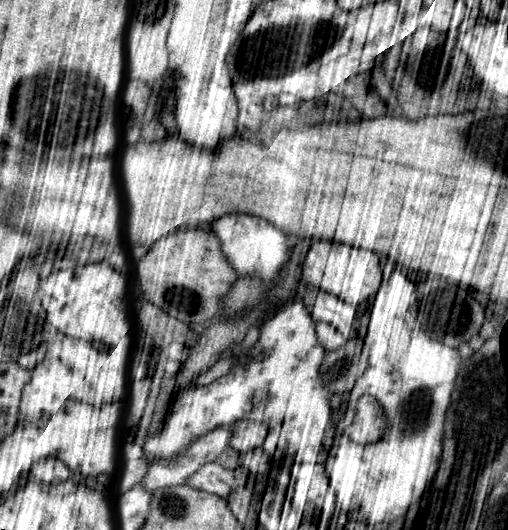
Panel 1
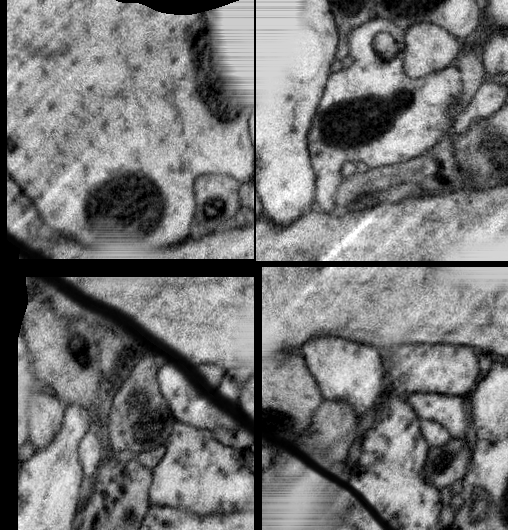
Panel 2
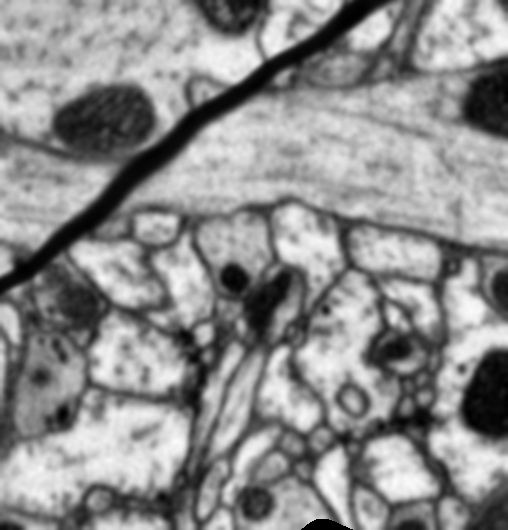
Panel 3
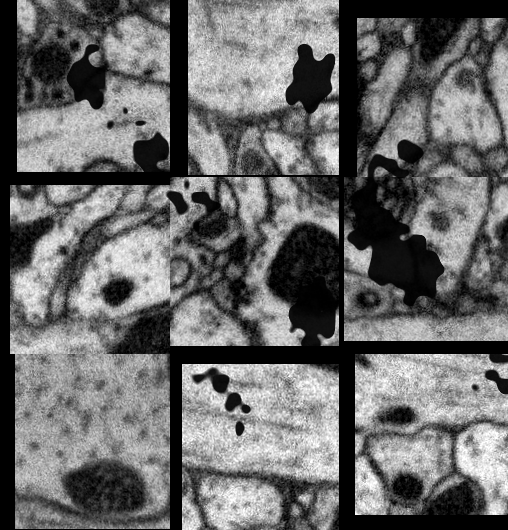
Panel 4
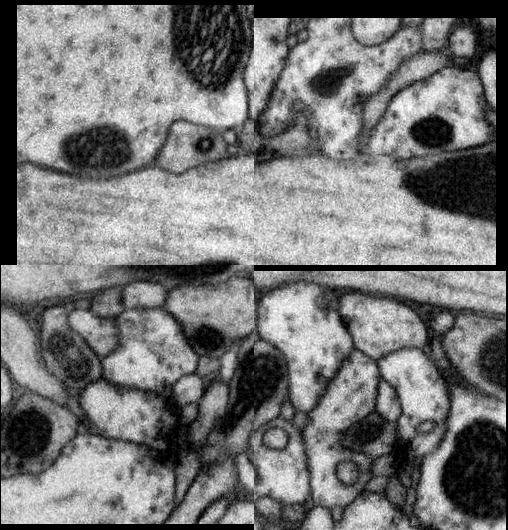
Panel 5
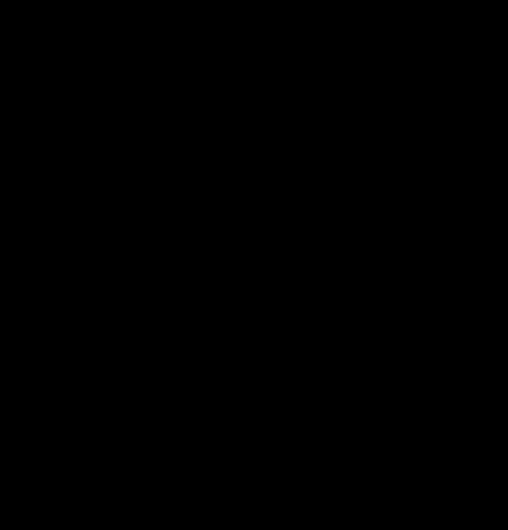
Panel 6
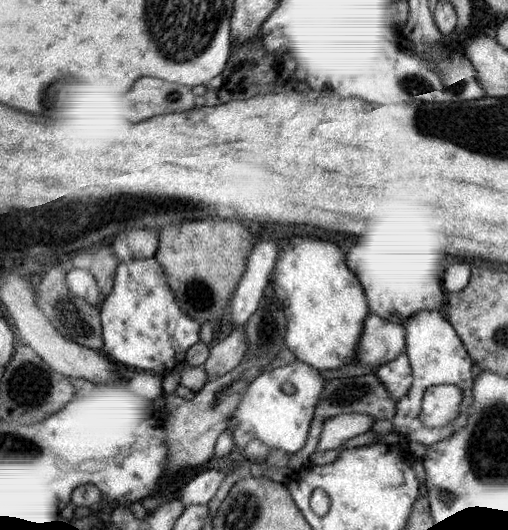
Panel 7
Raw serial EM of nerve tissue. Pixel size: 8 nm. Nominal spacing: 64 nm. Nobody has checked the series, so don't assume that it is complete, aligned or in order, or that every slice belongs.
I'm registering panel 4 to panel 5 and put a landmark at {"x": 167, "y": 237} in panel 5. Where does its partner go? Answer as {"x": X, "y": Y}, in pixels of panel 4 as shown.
{"x": 330, "y": 48}

